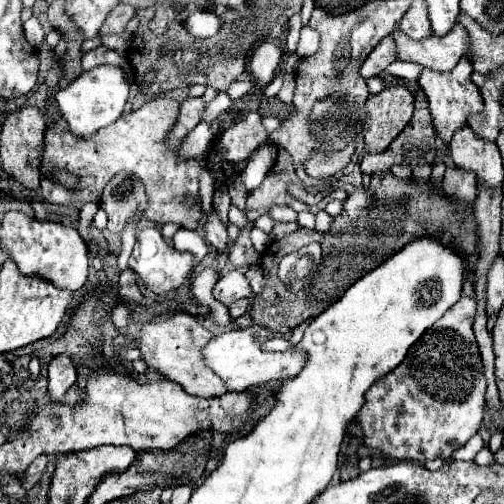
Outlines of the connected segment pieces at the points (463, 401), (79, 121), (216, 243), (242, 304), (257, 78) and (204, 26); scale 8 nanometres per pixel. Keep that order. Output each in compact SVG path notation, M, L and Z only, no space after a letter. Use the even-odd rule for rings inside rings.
M462 295L410 347L402 363L368 389L366 403L356 417L364 431L366 447L378 449L382 455L398 461L446 461L478 433L486 407L486 379L472 333L474 313L476 301Z
M102 65L82 73L66 89L60 89L56 93L56 101L58 101L58 107L62 107L62 117L68 121L70 131L76 137L88 139L88 137L94 137L98 129L114 123L122 115L124 105L128 101L128 91L130 89L124 79L124 71L114 65Z
M212 211L212 215L208 215L208 217L204 217L202 233L206 233L206 241L208 241L216 251L228 251L228 247L230 247L228 233L226 233L226 227L220 223L216 211Z
M238 299L238 301L234 301L230 307L228 307L228 311L230 311L230 319L232 321L236 321L238 317L242 317L246 311L248 311L248 299Z
M260 43L250 59L250 73L255 85L265 87L275 77L282 61L282 51L274 43Z
M196 11L188 17L184 27L194 37L214 37L220 29L220 19L212 11Z

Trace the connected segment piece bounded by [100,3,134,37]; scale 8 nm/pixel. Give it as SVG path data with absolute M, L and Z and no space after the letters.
M120 3L116 5L110 15L106 17L106 21L102 23L102 29L100 29L100 35L108 35L108 33L122 33L128 25L128 21L134 17L134 7L126 5L126 3Z

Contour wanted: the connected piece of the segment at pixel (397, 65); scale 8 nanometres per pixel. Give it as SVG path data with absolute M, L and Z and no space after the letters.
M394 61L390 67L388 67L388 73L394 75L394 77L402 77L402 79L408 79L408 81L416 81L420 77L424 67L420 65L414 65L414 63L408 63L408 61Z

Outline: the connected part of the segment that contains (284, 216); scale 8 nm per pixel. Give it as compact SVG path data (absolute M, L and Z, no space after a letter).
M276 205L272 211L270 211L270 217L274 221L296 221L296 211L288 205Z

